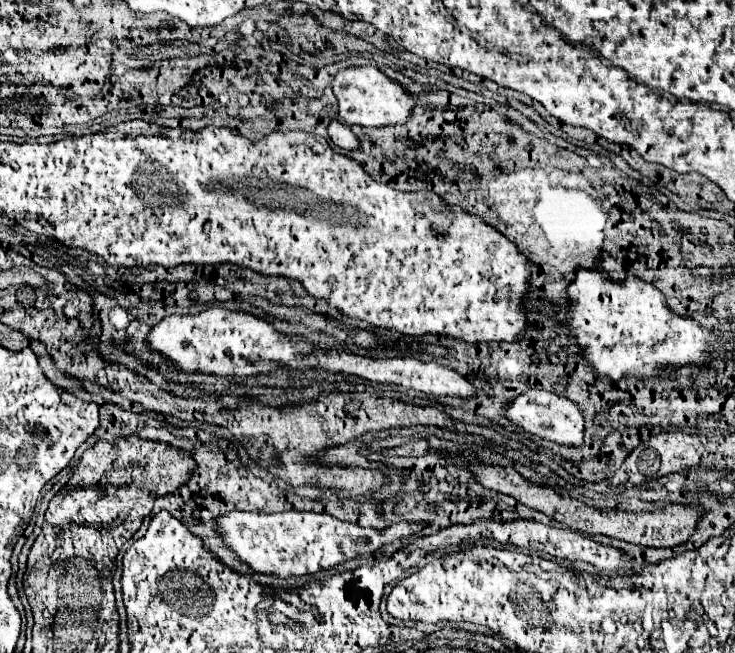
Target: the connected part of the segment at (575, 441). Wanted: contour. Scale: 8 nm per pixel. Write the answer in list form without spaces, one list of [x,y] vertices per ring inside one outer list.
[[[530,388],[524,394],[516,396],[514,400],[506,402],[502,406],[502,414],[514,426],[518,426],[534,436],[538,434],[540,438],[552,440],[552,442],[568,446],[568,448],[582,448],[582,444],[584,444],[584,418],[580,414],[578,406],[574,402],[570,402],[568,398],[558,396],[554,392]]]

